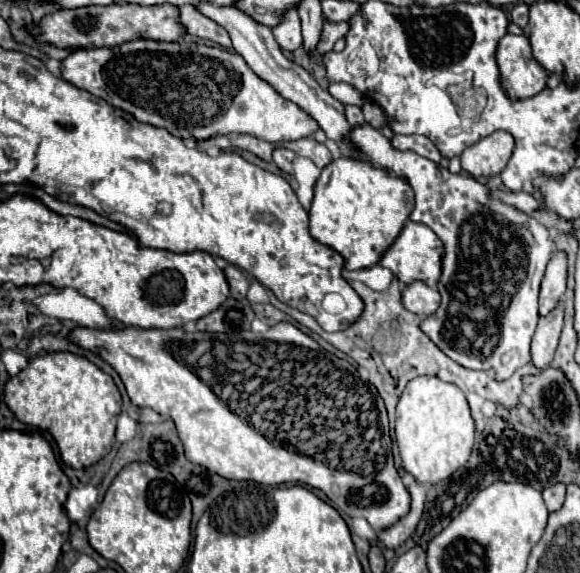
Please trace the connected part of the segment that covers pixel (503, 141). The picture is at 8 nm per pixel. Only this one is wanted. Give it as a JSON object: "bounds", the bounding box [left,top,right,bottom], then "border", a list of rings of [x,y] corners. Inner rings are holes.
{"bounds":[462,131,514,177],"border":[[[496,131],[476,145],[470,145],[462,155],[462,171],[472,177],[492,177],[502,173],[514,151],[514,137],[506,131]]]}

